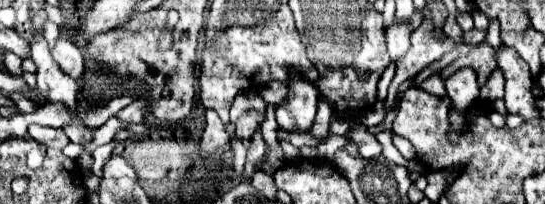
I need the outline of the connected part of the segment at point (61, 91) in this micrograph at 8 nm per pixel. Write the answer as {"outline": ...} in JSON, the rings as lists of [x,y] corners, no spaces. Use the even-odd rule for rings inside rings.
{"outline":[[[39,37],[37,43],[33,43],[31,59],[37,65],[37,91],[49,101],[63,101],[67,107],[77,109],[79,83],[69,75],[61,73],[43,37]]]}

